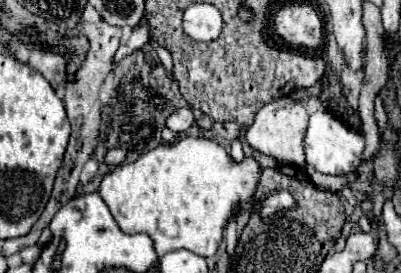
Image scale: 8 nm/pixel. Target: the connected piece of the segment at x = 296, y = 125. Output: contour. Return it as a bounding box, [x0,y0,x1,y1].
[246,96,308,166]

